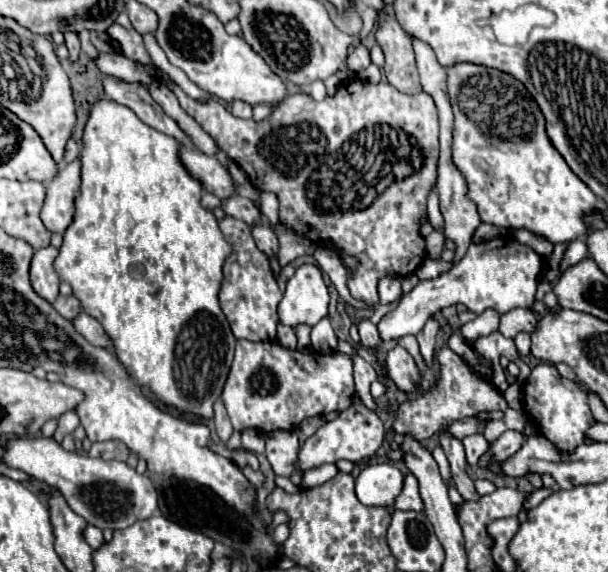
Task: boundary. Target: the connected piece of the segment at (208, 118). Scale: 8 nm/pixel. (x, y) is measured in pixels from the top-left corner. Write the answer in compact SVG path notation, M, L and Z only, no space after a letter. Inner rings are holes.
M352 80L322 102L312 100L304 92L292 94L262 122L234 118L216 100L198 104L178 86L174 86L174 94L186 114L190 114L216 140L216 144L248 174L258 190L274 192L278 196L282 224L294 228L312 242L332 240L338 248L358 258L356 272L348 274L348 288L354 298L378 304L376 286L382 276L408 276L422 264L426 242L420 236L420 216L426 214L426 196L436 184L438 168L438 114L428 92L410 96L398 92L388 82L374 86L370 82ZM368 132L376 134L372 144L368 144ZM342 146L344 162L330 162Z

